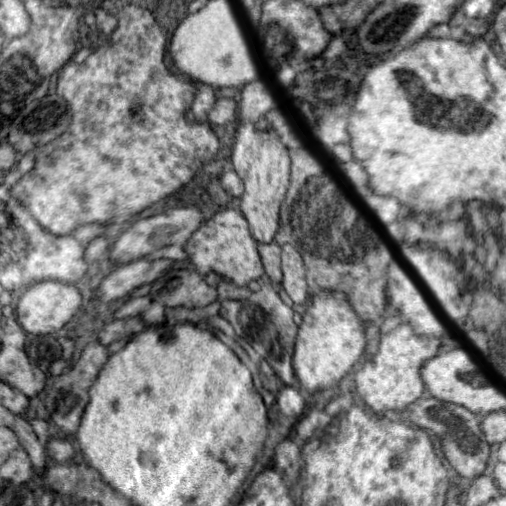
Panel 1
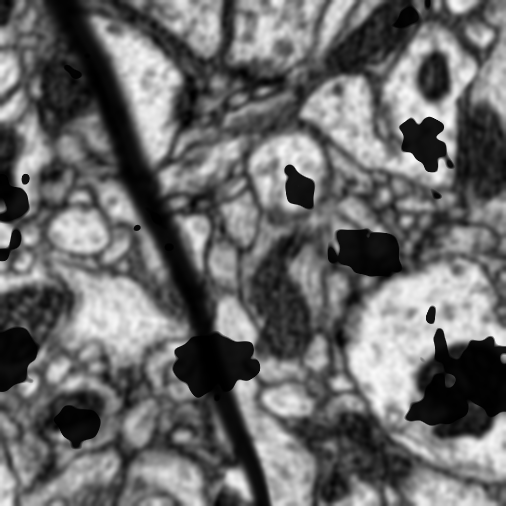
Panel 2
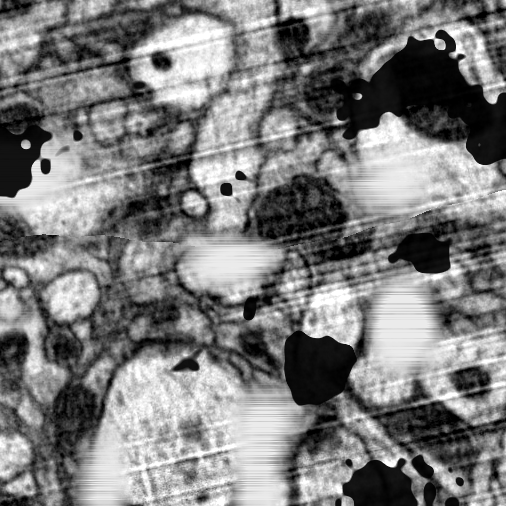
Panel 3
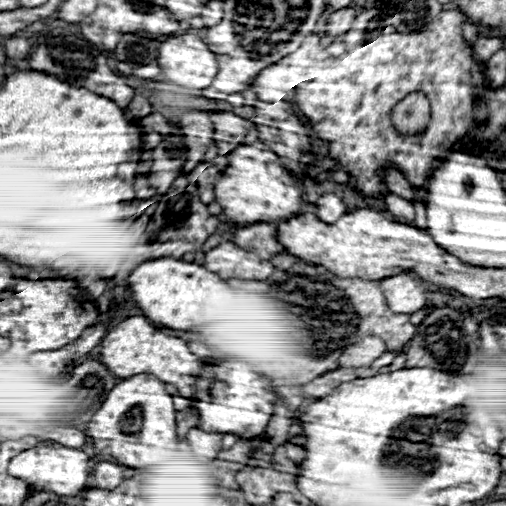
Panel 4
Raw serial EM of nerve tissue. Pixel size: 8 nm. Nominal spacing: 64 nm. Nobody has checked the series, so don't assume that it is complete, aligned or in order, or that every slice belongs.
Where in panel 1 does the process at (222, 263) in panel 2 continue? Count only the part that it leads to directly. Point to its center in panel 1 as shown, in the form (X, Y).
(270, 254)

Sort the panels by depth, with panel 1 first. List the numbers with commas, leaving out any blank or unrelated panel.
1, 4, 3, 2

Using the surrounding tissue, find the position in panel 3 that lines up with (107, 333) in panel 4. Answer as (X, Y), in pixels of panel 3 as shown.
(363, 407)

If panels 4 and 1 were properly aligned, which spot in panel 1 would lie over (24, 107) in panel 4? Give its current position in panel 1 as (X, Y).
(109, 448)

